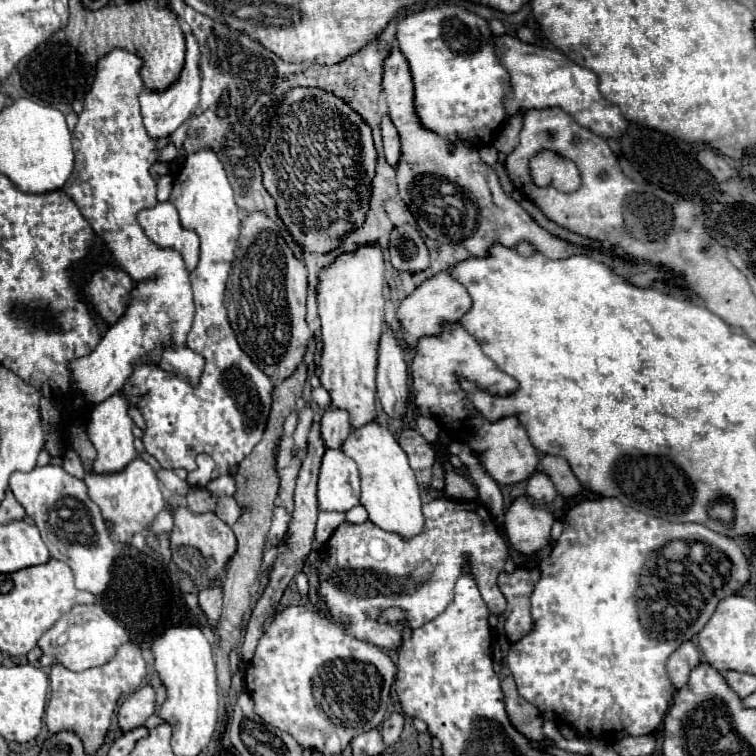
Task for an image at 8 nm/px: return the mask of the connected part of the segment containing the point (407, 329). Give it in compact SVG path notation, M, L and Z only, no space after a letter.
M449 271L437 273L431 279L423 281L397 309L397 319L401 325L401 333L399 333L399 345L403 349L411 349L417 345L417 341L425 335L441 335L441 331L445 329L445 323L451 325L455 321L459 321L471 307L471 297L467 293L467 289L457 283Z

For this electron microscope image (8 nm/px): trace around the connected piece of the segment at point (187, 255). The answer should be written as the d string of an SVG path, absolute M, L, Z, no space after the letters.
M165 201L157 203L151 209L137 213L139 225L145 235L159 247L173 247L183 255L187 271L193 271L199 261L199 237L193 231L187 231L179 223L177 209Z

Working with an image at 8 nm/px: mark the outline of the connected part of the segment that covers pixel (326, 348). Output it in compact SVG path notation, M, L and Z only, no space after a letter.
M377 245L361 247L355 253L341 255L335 265L323 269L321 273L321 287L317 293L319 317L321 317L321 385L331 395L331 407L341 407L349 411L349 419L353 419L351 429L363 427L365 423L377 421L377 407L375 407L375 377L377 377L377 343L383 333L383 251Z

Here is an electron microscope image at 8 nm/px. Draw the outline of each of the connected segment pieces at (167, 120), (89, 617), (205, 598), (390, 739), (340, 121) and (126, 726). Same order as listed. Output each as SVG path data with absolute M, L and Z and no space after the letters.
M185 33L185 39L187 39L187 57L185 57L185 65L183 65L183 71L181 71L179 79L167 91L147 91L145 89L139 95L141 117L143 117L143 123L145 123L145 131L147 131L147 135L151 139L169 137L197 109L197 103L199 103L199 87L201 87L201 55L199 55L197 37L193 33Z
M99 603L77 605L39 639L39 649L43 651L39 665L53 667L53 663L61 663L69 671L85 671L107 663L115 655L115 649L127 641L127 631L115 619L111 619Z
M209 587L209 589L199 591L199 605L203 613L207 615L211 627L215 629L217 619L221 615L221 587Z
M391 713L391 717L381 727L381 735L387 745L395 745L399 741L399 737L403 733L403 725L405 725L403 713Z
M291 87L271 119L269 143L257 161L261 163L265 189L273 195L287 233L305 253L331 253L341 247L349 233L363 227L373 193L371 181L377 167L377 151L371 127L341 97L317 87Z
M143 685L137 689L131 697L123 701L119 707L117 719L123 731L141 727L153 713L157 711L157 701L155 701L155 689L151 685Z

